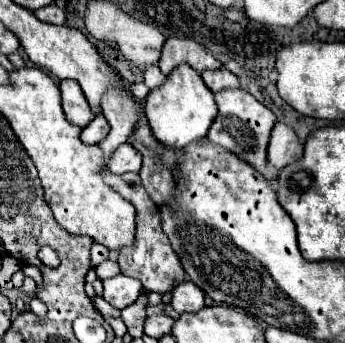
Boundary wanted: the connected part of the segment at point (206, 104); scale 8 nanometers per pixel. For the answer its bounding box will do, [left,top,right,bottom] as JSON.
[144,64,218,150]

